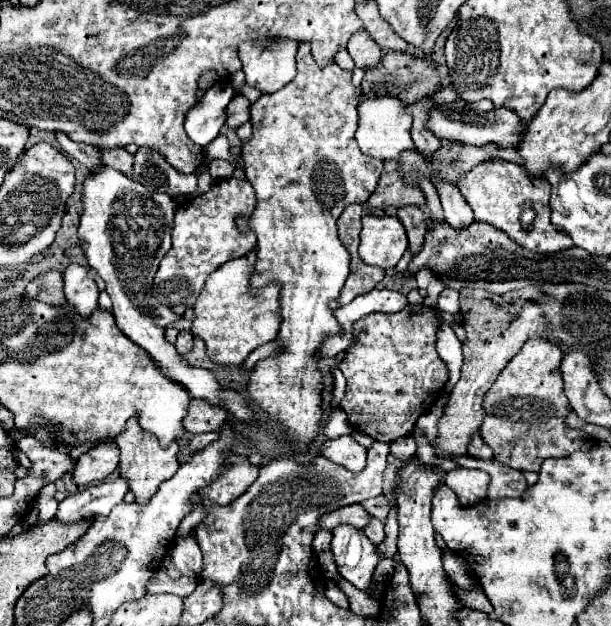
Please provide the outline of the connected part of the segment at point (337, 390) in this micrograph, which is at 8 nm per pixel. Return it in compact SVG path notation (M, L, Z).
M336 368L334 370L334 400L332 400L332 406L334 408L340 408L340 400L344 400L344 394L346 394L346 378Z

